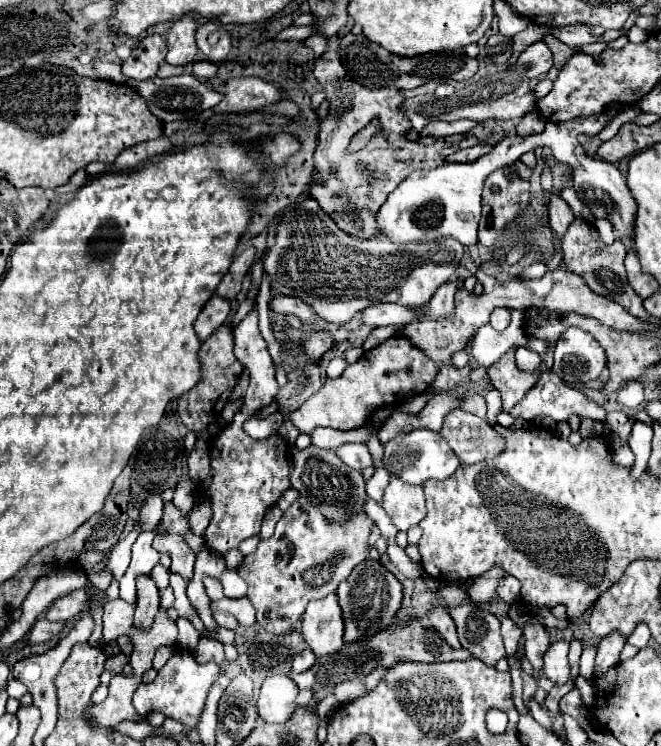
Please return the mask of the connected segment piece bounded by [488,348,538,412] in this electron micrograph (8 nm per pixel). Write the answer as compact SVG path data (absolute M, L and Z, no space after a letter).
M516 348L508 350L498 362L488 368L490 384L500 392L504 412L510 412L522 400L526 390L534 388L534 382L538 382L538 374L526 374L518 370L514 362L514 350Z

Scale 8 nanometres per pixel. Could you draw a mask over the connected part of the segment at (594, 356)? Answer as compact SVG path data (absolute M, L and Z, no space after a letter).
M568 328L554 350L552 372L568 386L596 380L606 366L606 352L584 330Z

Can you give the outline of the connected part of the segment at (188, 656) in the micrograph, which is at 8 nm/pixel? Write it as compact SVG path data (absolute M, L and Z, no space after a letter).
M176 650L172 654L172 658L158 670L158 676L154 678L154 682L140 684L136 688L132 704L142 718L146 718L146 714L158 710L170 718L180 720L184 726L194 728L198 722L198 716L204 708L208 690L214 684L214 680L218 678L218 672L220 672L218 664L214 664L214 662L198 664L190 650Z

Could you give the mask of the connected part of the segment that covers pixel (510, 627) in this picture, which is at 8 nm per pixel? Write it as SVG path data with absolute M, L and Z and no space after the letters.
M506 616L501 618L501 636L504 638L504 646L506 646L506 656L514 656L518 650L518 642L522 638L522 630Z

